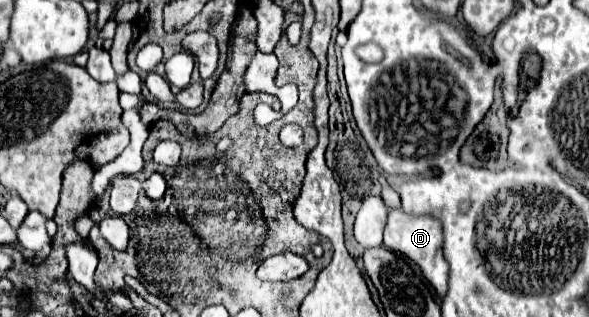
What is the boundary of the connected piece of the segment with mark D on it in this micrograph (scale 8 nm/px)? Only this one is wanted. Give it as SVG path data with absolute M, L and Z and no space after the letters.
M389 211L389 221L385 227L385 247L393 253L403 253L413 263L421 267L423 277L433 285L437 295L443 299L449 289L449 265L443 257L443 233L441 223L433 217L411 217L405 211Z

